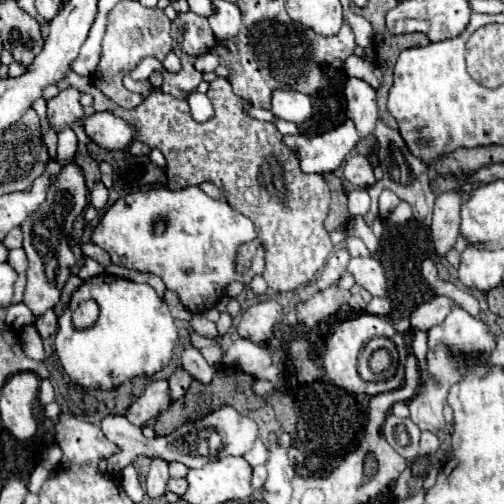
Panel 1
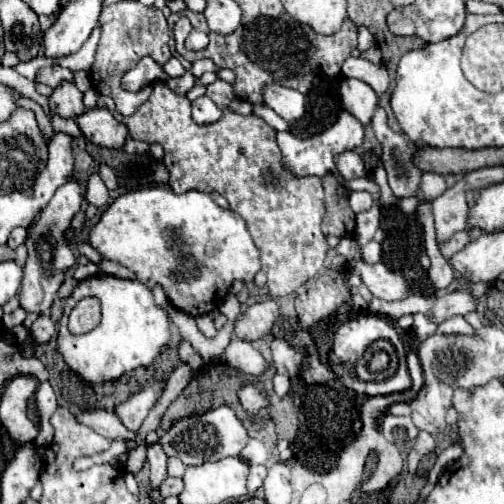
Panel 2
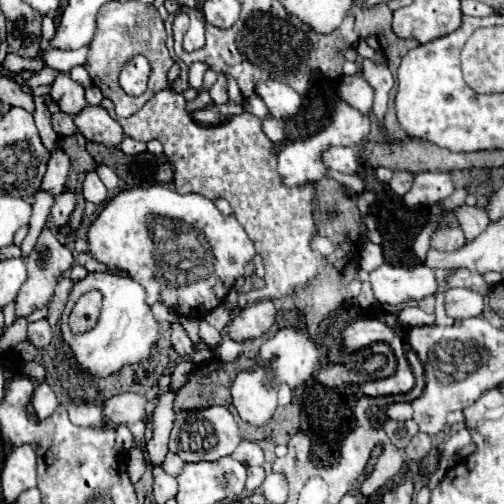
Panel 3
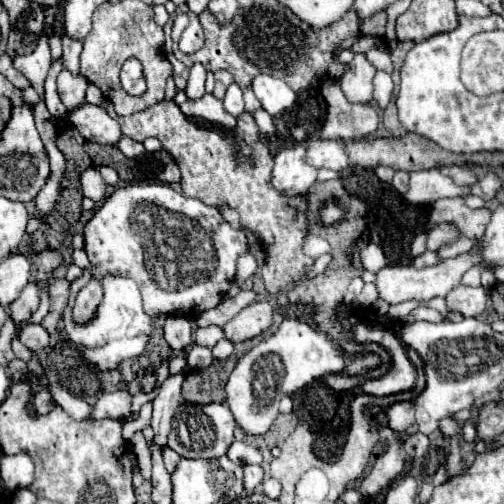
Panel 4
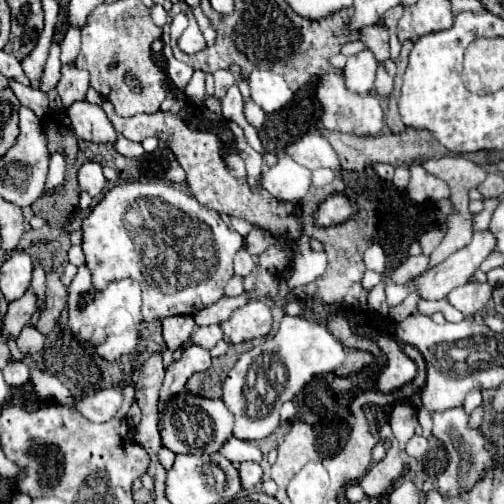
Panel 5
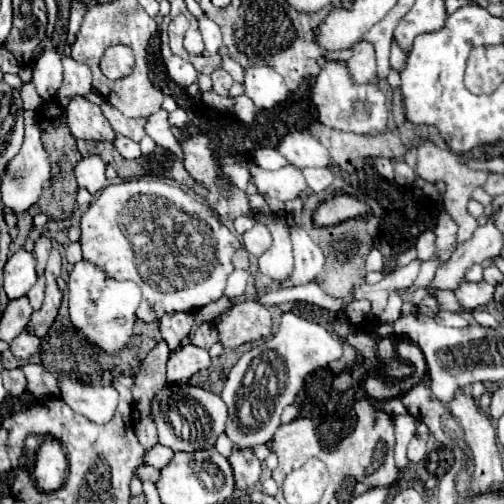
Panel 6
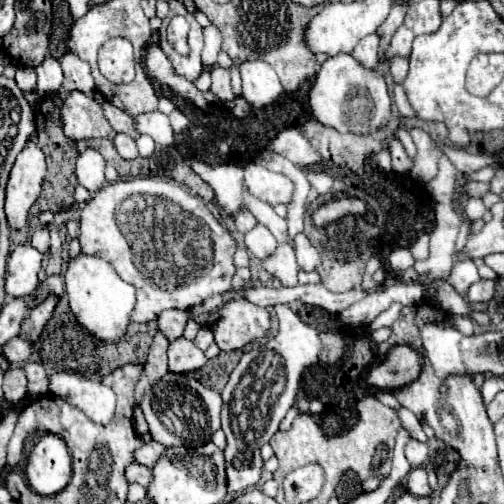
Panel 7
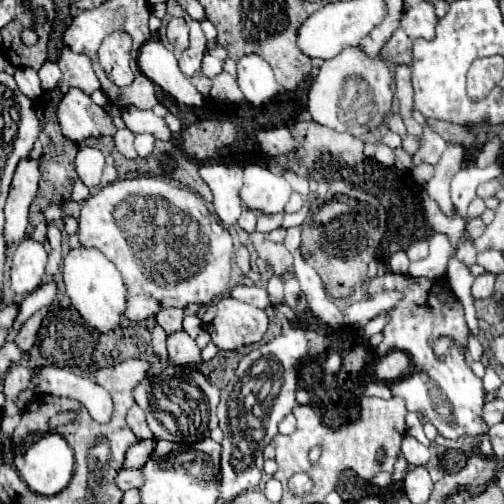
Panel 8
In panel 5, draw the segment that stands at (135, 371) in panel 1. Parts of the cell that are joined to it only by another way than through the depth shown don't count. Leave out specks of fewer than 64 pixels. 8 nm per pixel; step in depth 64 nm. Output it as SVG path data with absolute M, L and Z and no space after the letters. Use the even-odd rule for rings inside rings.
M86 264L78 266L78 272L68 286L68 324L72 334L86 344L88 350L94 350L104 360L116 360L122 354L134 352L138 346L138 330L142 324L140 314L140 284L136 280L116 280L110 282L104 290L92 290L92 272Z

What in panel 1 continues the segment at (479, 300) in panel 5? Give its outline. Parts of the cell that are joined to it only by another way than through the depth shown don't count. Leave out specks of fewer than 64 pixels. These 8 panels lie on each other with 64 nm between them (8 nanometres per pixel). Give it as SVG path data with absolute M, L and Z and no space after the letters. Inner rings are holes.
M434 296L426 302L422 302L410 316L412 320L412 328L432 328L436 324L440 324L444 320L444 316L452 310L452 308L460 308L460 304L456 304L454 300L446 298L446 296Z

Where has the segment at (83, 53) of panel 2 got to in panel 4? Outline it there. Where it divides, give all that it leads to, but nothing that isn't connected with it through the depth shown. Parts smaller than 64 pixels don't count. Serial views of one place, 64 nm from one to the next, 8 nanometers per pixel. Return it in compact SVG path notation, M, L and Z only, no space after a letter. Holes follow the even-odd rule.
M56 60L54 64L51 64L45 80L45 104L54 117L65 117L68 114L57 92L56 77L60 73L60 70L64 70L62 60Z

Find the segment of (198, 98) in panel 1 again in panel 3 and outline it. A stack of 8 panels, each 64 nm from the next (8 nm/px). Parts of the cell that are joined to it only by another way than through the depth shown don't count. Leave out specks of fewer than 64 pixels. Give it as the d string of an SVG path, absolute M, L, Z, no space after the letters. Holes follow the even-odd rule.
M224 104L224 106L212 106L212 108L206 108L206 110L200 110L200 112L194 112L194 120L202 122L202 124L218 124L220 116L222 114L240 114L244 112L242 106L236 106L236 104Z

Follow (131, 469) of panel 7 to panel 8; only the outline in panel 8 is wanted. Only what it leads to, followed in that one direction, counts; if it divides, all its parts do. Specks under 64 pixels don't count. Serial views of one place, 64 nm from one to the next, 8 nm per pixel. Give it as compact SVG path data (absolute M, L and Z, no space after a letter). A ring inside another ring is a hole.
M120 470L118 476L116 476L116 486L118 486L122 492L126 492L126 490L130 490L130 488L138 488L140 482L144 482L140 470Z

